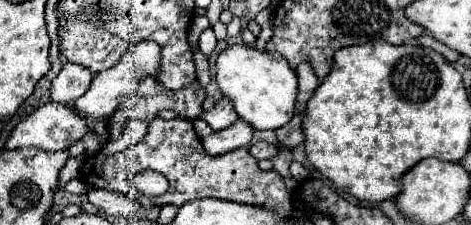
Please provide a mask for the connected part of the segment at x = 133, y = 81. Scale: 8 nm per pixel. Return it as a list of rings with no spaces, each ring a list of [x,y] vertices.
[[[151,39],[129,47],[127,53],[123,55],[123,59],[119,63],[115,63],[115,67],[109,67],[107,71],[93,77],[87,93],[83,93],[83,97],[79,97],[75,101],[75,109],[79,113],[91,117],[93,121],[111,117],[113,111],[137,91],[143,77],[157,77],[157,73],[159,73],[159,55],[161,55],[161,47]]]

